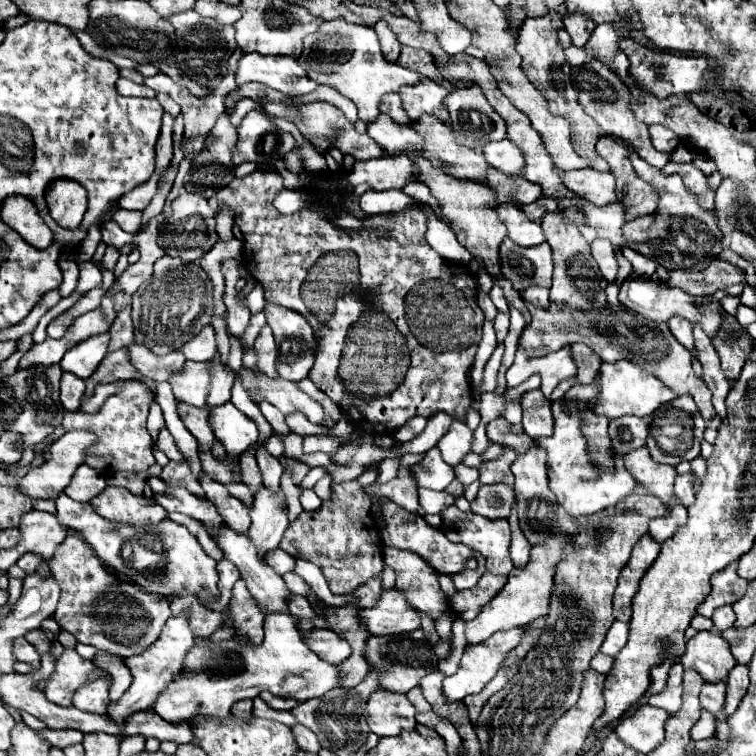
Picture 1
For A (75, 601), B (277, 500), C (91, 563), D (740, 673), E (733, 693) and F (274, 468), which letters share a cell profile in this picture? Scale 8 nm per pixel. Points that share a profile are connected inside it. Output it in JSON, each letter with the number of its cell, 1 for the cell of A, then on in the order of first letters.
{"A":1,"B":2,"C":1,"D":3,"E":3,"F":4}

